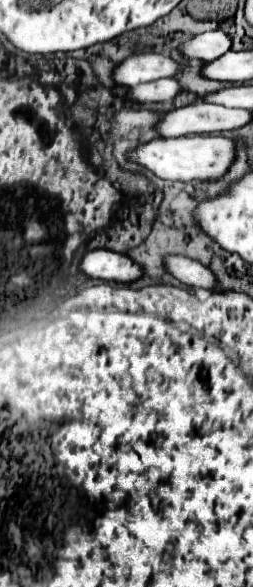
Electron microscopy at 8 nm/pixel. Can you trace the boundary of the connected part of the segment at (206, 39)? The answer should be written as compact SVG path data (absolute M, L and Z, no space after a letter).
M215 30L215 32L203 32L203 34L193 36L189 42L179 46L179 52L187 60L199 58L199 60L211 62L223 56L225 52L229 52L229 48L231 48L231 38L225 32Z

